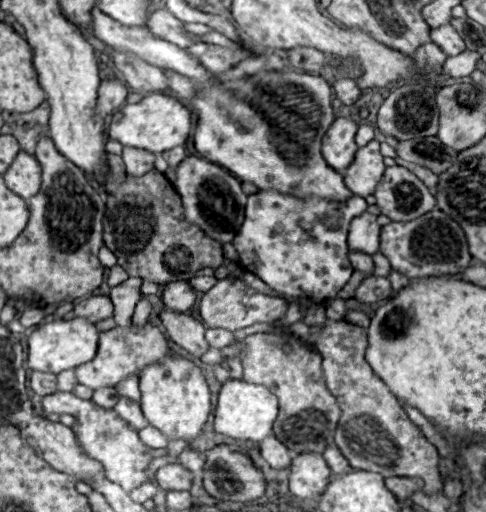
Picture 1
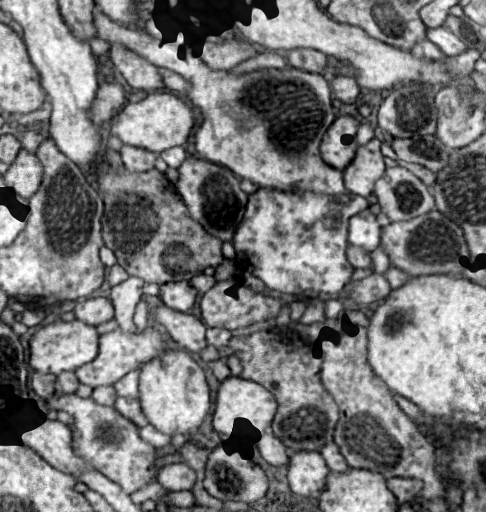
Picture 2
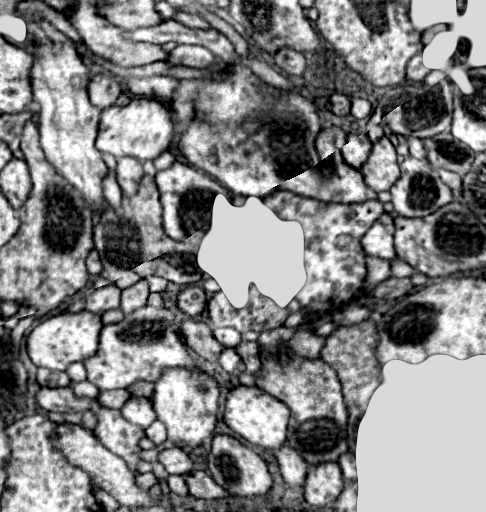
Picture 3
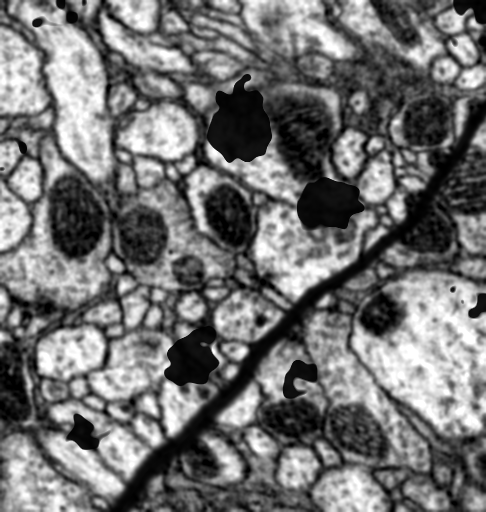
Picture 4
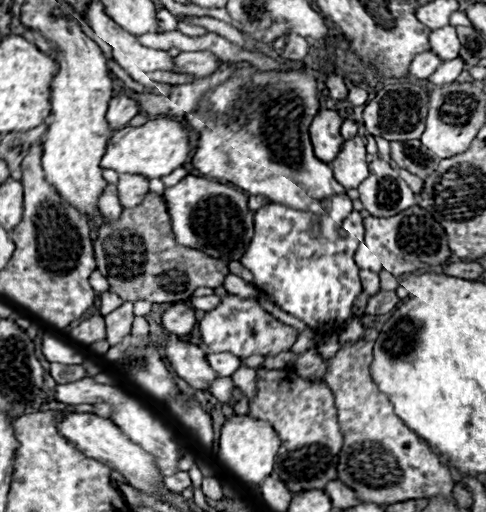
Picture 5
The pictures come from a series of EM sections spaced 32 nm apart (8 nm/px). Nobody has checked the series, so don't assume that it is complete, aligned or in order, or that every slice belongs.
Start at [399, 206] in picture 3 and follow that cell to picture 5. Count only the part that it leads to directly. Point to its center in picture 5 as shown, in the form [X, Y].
[386, 193]

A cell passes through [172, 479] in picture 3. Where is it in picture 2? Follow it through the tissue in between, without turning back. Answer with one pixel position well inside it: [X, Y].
[181, 500]

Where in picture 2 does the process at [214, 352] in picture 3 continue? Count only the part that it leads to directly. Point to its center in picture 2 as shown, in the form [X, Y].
[186, 330]

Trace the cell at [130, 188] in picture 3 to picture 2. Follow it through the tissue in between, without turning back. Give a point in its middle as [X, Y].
[134, 160]

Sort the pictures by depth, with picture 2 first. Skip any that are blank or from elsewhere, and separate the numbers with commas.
2, 1, 4, 5, 3

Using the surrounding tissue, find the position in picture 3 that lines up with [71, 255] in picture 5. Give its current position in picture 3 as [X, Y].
[72, 234]

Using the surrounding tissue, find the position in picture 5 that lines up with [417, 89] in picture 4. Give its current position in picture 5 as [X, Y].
[394, 78]

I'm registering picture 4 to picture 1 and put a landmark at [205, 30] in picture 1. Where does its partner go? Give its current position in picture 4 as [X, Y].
[212, 36]

